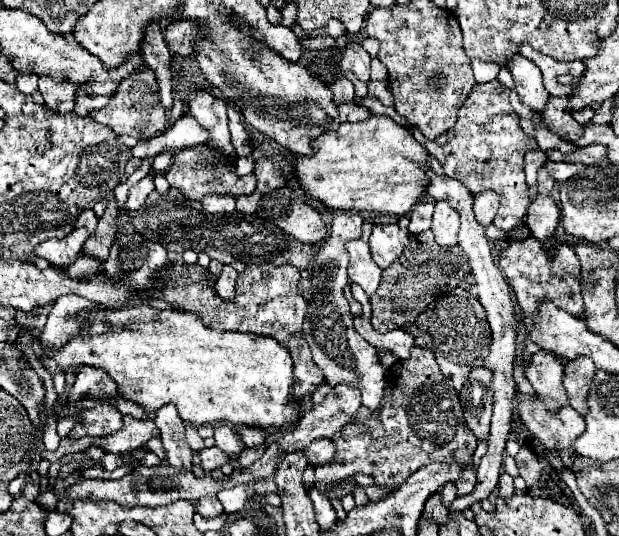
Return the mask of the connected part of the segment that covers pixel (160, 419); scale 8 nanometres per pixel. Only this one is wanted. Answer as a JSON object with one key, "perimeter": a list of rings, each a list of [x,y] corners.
{"perimeter":[[[164,406],[164,408],[156,410],[154,424],[160,430],[160,438],[164,442],[168,464],[174,466],[174,468],[190,470],[192,468],[192,448],[188,446],[188,442],[184,438],[186,426],[180,420],[176,408],[174,406]]]}

